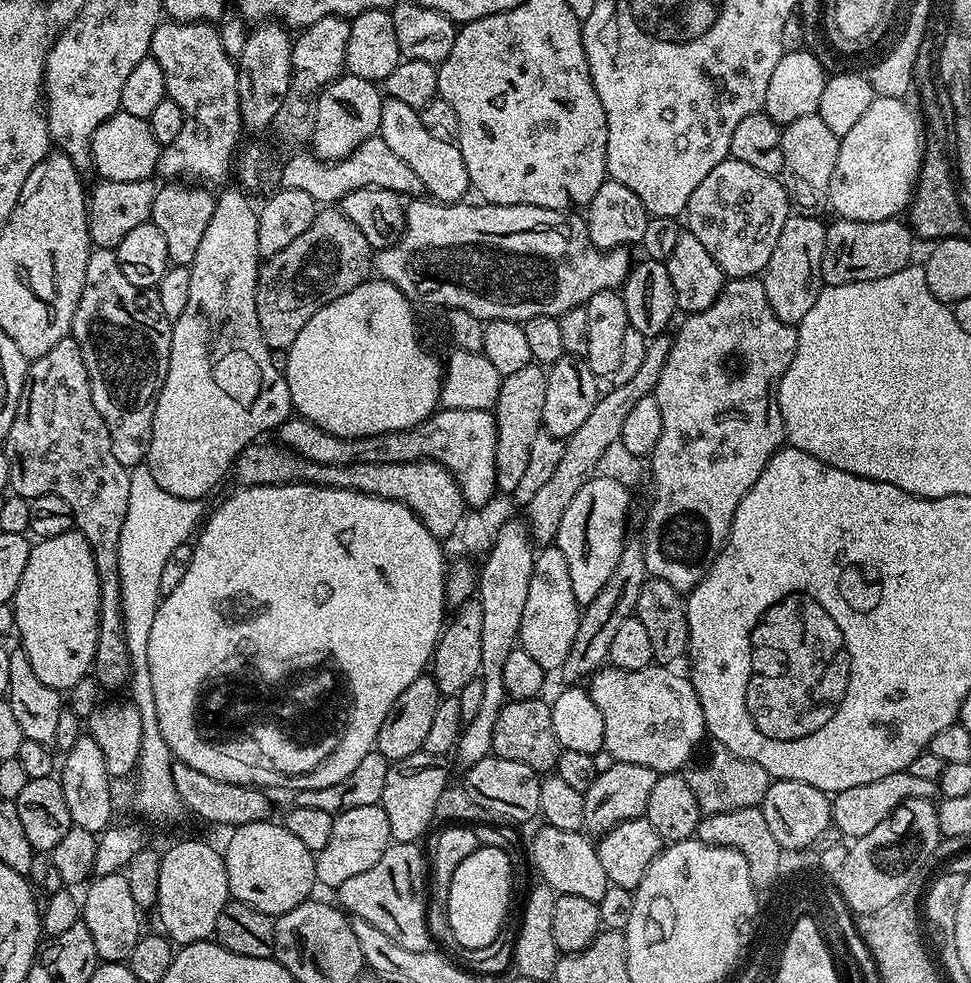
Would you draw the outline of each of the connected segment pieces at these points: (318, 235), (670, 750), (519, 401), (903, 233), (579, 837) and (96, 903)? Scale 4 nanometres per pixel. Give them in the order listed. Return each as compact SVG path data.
M328 206L317 211L306 234L298 234L298 238L294 238L294 242L290 242L286 250L267 257L261 263L260 277L256 283L256 309L260 329L269 348L288 349L294 338L298 338L298 330L302 330L302 326L306 326L306 322L310 322L310 318L314 318L314 314L322 310L322 306L334 302L334 298L342 298L342 294L354 290L354 286L369 279L374 268L372 244L373 241L362 234L362 230L358 230L358 226L350 222L350 218L340 213L339 207Z
M604 666L599 671L593 673L590 677L590 691L594 706L598 706L598 710L602 714L602 722L604 723L604 747L603 751L612 755L613 761L622 764L633 764L634 766L646 766L650 770L654 770L658 774L666 772L680 772L681 769L689 763L688 759L692 756L692 751L700 744L700 739L705 739L706 729L704 726L704 715L702 714L702 706L698 702L698 694L694 690L691 679L687 675L679 676L676 672L671 672L668 666L649 666L642 670L634 670L627 672L621 668Z
M533 362L522 366L522 370L503 377L494 407L498 450L496 451L496 486L501 493L515 493L519 479L526 470L530 458L530 446L542 430L542 406L546 402L548 373L541 365Z
M836 218L833 221L833 224L827 225L826 250L822 254L822 280L825 285L870 282L878 278L886 278L886 274L898 274L898 270L907 268L913 263L912 240L914 241L914 233L903 219L858 222L857 220Z
M540 826L532 840L532 848L530 844L530 860L534 868L536 864L540 871L539 879L561 896L590 898L598 902L602 894L606 894L609 885L606 870L602 870L602 862L598 862L596 844L583 831L571 832Z
M119 871L105 876L96 876L84 890L84 896L82 892L82 922L86 926L86 930L90 930L90 938L94 938L94 950L97 957L106 964L126 962L142 935L142 929L140 929L142 910L134 902L125 873Z

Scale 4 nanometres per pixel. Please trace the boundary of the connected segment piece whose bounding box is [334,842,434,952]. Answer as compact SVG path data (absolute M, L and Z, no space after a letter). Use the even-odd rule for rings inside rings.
M391 843L370 866L370 870L362 870L362 874L354 874L354 878L342 882L340 888L335 889L334 896L337 896L339 907L345 913L351 914L355 918L366 918L370 926L378 926L382 934L387 934L389 938L394 938L398 946L406 946L406 950L418 950L427 952L433 947L434 941L428 932L428 923L426 922L426 910L428 901L426 899L426 852L419 843L415 844L398 844Z

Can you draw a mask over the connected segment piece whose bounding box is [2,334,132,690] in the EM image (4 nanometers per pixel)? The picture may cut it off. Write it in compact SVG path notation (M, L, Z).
M70 334L58 342L51 350L46 350L37 360L31 361L28 366L28 375L24 378L24 393L20 395L18 410L10 430L2 437L2 451L6 454L6 462L10 462L10 478L8 487L15 495L31 502L40 495L57 495L70 506L73 512L73 522L75 531L81 532L86 538L86 542L92 548L94 554L94 568L98 570L98 586L100 587L100 621L98 622L98 642L96 643L96 658L94 661L94 675L100 683L100 687L105 690L111 688L123 689L132 677L132 667L130 666L130 654L126 650L126 634L124 633L124 623L122 622L122 586L118 578L118 538L122 538L122 522L126 522L126 510L130 502L130 478L129 469L114 458L114 450L110 450L110 430L106 430L106 422L102 422L102 414L98 414L98 406L94 406L94 398L90 394L90 378L86 370L86 362L82 362L82 350L78 342Z

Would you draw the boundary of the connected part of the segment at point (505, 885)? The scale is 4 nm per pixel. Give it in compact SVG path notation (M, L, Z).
M483 846L476 848L474 854L454 870L454 879L450 881L450 930L454 930L462 947L486 947L498 938L512 900L512 876L510 858L503 850Z

